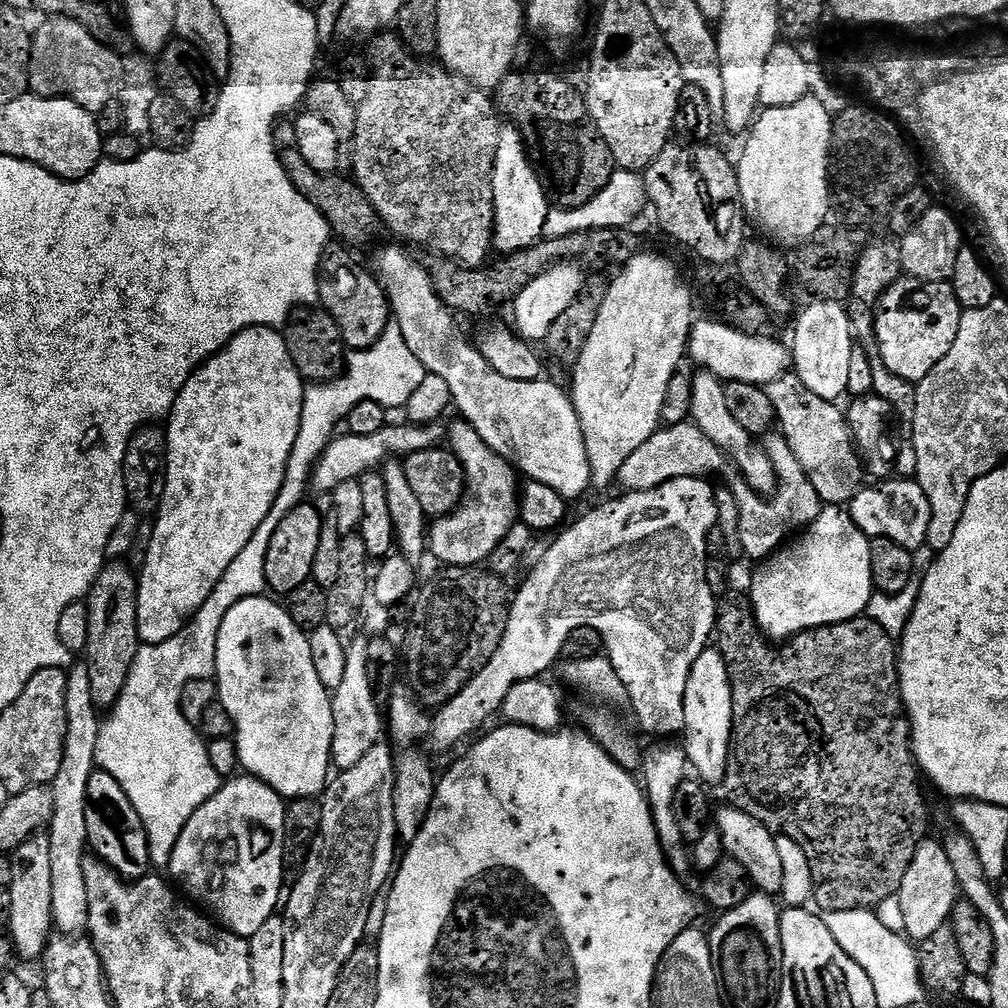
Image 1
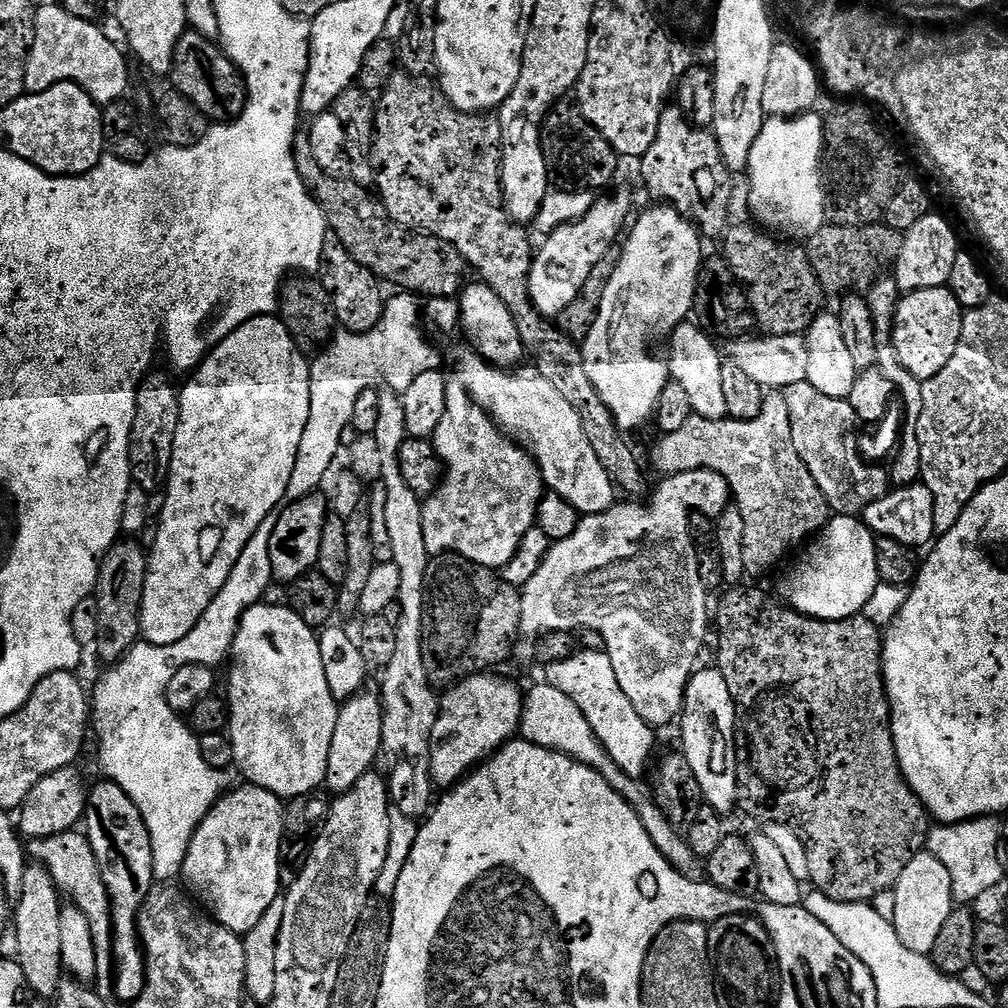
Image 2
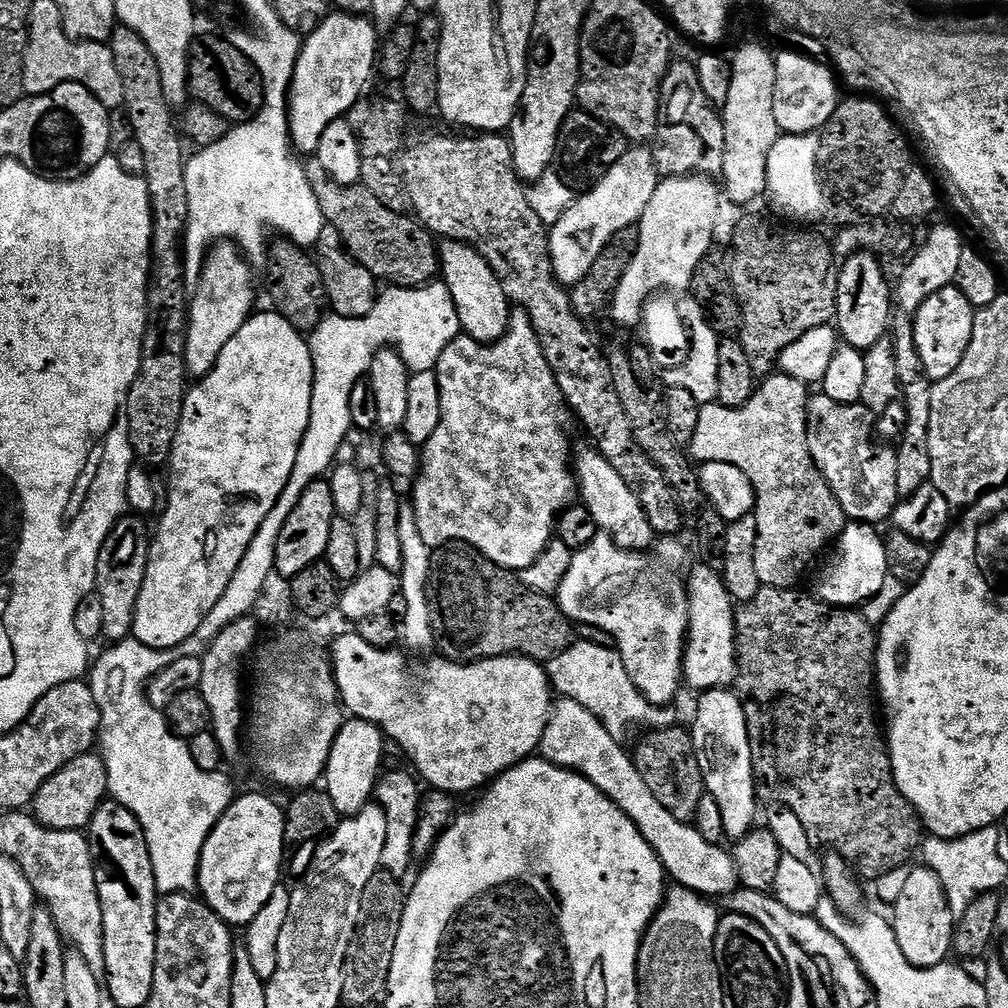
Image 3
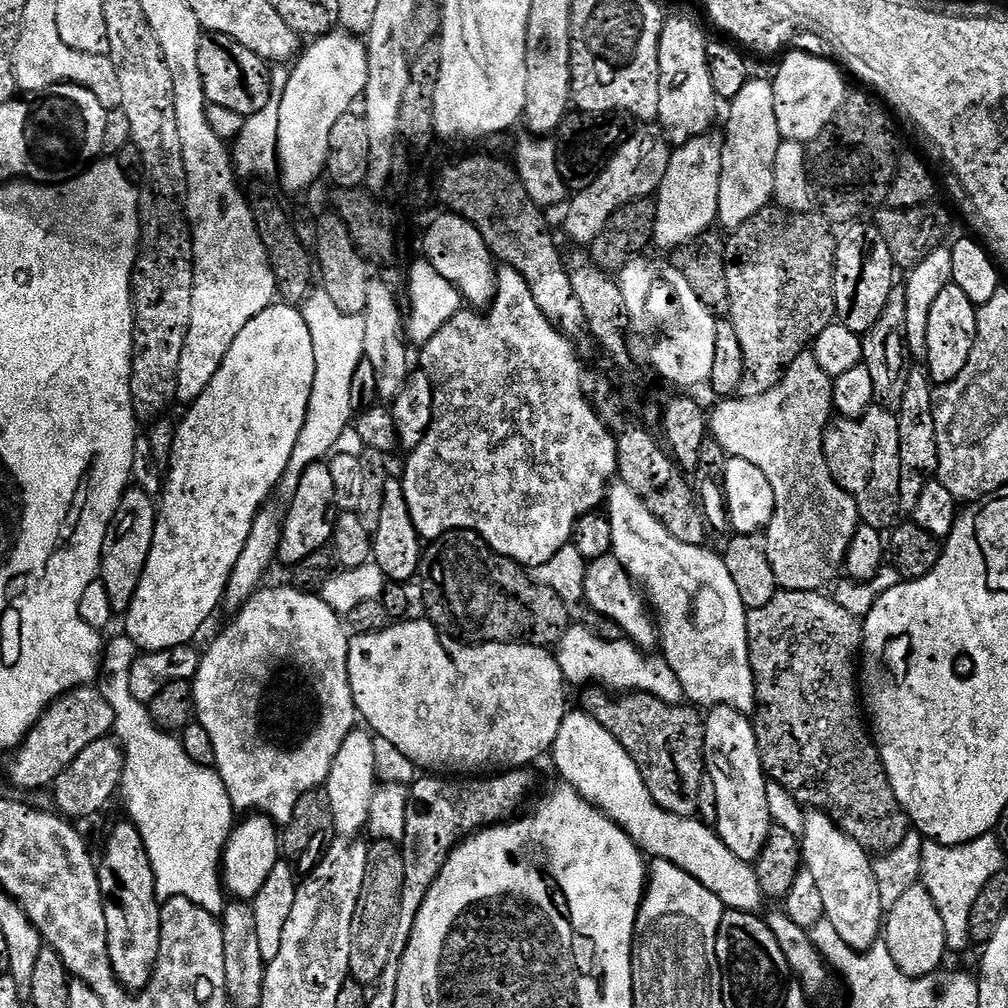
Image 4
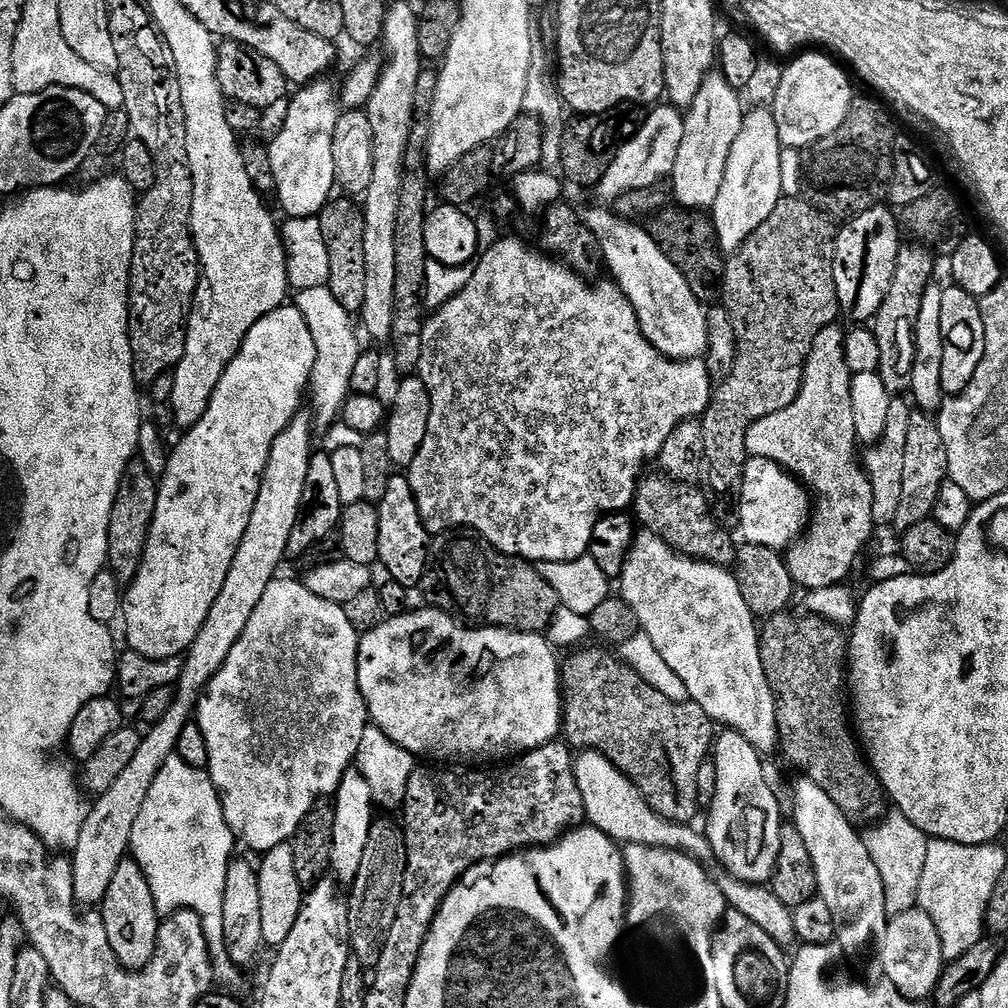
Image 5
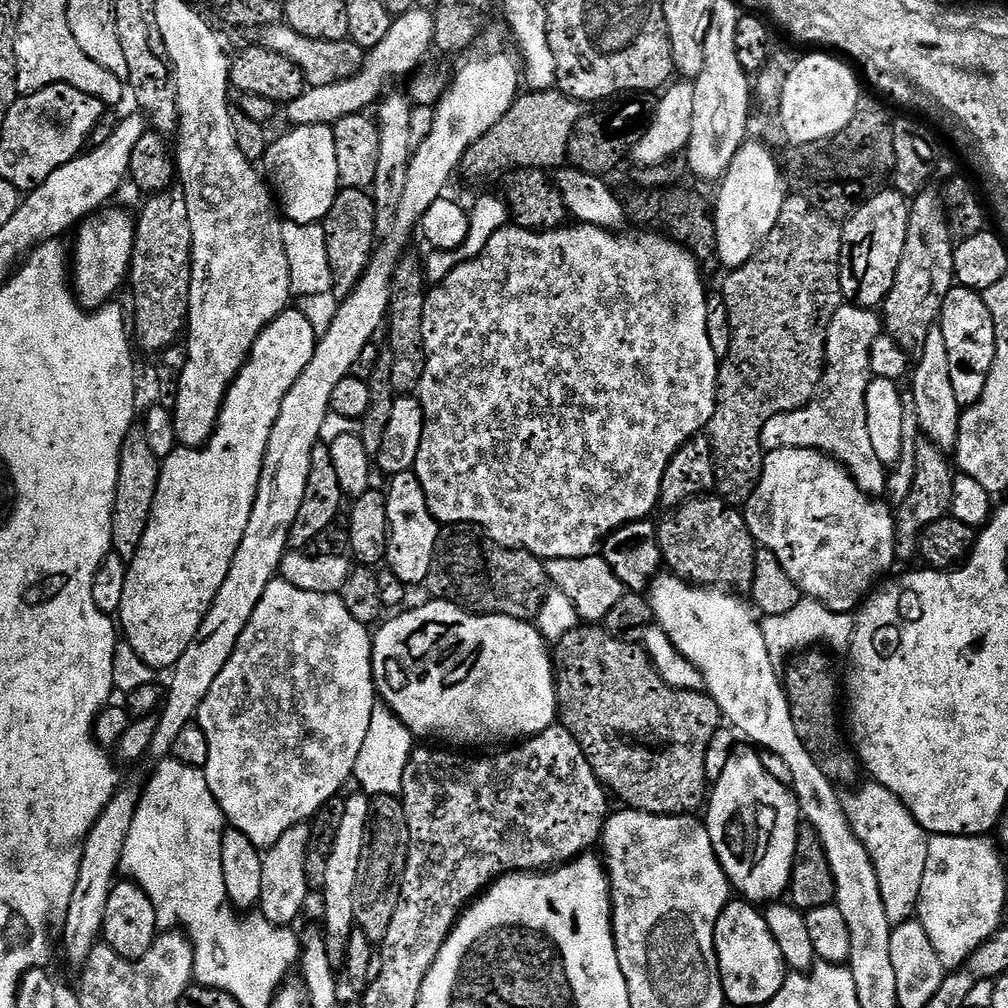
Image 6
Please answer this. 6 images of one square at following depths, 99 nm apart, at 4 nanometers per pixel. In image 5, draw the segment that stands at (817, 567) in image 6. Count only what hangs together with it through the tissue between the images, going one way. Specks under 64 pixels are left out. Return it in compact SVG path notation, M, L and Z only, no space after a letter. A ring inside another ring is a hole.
M749 456L744 463L744 482L739 489L740 504L744 507L744 537L749 544L784 550L800 539L810 520L807 487L791 472L785 472L766 458Z

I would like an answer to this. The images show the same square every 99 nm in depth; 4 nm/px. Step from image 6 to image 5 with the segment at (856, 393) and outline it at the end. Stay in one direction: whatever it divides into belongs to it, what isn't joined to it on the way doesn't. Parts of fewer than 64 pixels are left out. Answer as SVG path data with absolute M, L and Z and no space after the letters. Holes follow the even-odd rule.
M840 326L823 328L814 338L804 363L804 381L798 398L786 410L754 422L746 434L749 456L774 462L824 499L824 512L828 516L813 511L806 531L786 552L792 583L797 589L844 584L874 531L874 490L858 452L856 456L854 402L850 402L854 373L846 362L845 335Z

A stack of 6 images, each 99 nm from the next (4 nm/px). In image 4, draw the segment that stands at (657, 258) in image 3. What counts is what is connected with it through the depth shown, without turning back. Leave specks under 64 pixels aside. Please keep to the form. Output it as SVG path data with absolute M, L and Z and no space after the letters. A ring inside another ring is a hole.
M709 134L679 145L673 151L666 174L654 196L655 247L669 248L669 250L683 248L685 244L691 244L717 223L718 186L722 174L723 149L721 137Z

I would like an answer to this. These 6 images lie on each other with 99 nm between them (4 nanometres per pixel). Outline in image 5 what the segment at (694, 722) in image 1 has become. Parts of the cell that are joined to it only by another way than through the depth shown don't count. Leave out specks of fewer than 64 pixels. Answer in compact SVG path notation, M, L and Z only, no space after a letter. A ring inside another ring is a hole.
M724 730L714 741L717 766L717 793L710 807L706 835L712 844L715 859L725 864L727 871L747 884L767 885L772 879L782 846L784 824L778 798L774 798L766 778L762 778L765 761L742 734Z

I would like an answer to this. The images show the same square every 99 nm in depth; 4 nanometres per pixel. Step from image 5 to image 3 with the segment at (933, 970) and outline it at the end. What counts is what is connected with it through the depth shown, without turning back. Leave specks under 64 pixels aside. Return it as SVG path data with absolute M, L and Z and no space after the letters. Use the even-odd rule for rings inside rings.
M923 866L912 868L893 912L896 913L890 916L890 923L896 931L898 946L902 946L902 954L906 954L906 962L919 968L933 968L949 959L956 925L941 880L933 871Z

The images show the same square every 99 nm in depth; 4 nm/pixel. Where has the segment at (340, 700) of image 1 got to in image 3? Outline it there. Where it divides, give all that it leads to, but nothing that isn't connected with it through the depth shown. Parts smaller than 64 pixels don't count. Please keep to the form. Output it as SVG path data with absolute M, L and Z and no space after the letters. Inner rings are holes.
M355 718L345 719L330 750L326 769L326 791L341 817L356 815L359 808L365 808L373 799L376 782L382 775L380 763L384 760L384 744L386 737L376 724Z

